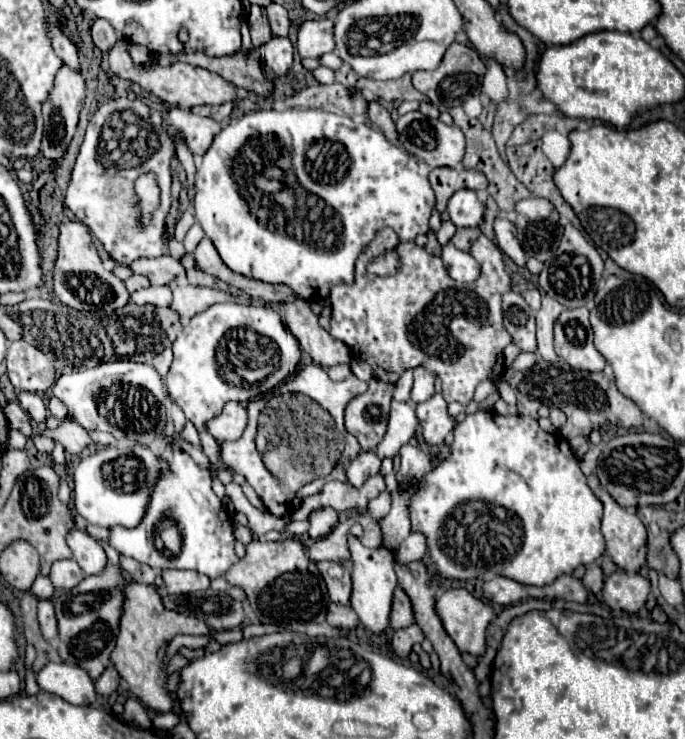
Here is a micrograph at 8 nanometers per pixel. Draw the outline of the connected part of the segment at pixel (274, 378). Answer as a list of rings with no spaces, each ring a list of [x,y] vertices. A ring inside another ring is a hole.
[[[214,304],[208,310],[196,314],[178,334],[178,338],[172,344],[174,360],[170,366],[170,372],[166,376],[166,388],[172,400],[184,410],[186,418],[198,428],[206,430],[206,422],[218,416],[226,402],[248,402],[260,392],[268,392],[274,386],[278,386],[284,378],[288,378],[298,362],[300,362],[300,346],[290,336],[286,326],[282,324],[278,312],[266,304]]]

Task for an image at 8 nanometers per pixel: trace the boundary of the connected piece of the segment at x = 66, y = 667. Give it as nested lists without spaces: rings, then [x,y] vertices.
[[[48,662],[38,672],[36,680],[42,690],[56,694],[70,704],[88,706],[96,702],[96,690],[92,678],[84,668],[78,668],[74,664]]]

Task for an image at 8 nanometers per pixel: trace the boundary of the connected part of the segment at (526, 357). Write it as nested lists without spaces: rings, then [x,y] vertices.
[[[520,352],[520,356],[514,360],[512,370],[528,370],[536,364],[536,354],[528,354],[528,352]]]

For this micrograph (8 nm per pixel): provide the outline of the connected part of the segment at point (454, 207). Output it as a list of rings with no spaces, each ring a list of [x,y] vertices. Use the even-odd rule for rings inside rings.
[[[458,190],[448,202],[448,214],[456,228],[480,226],[484,220],[484,204],[476,198],[474,190]]]

